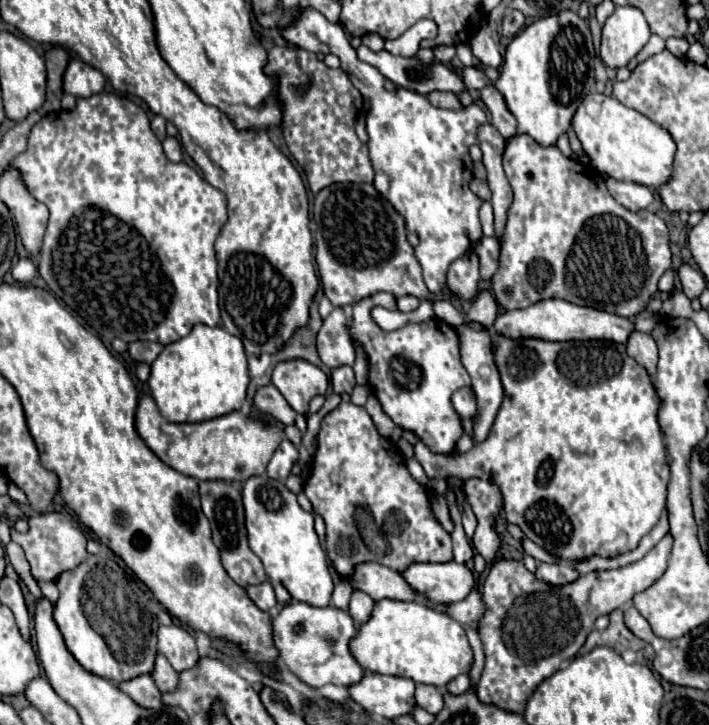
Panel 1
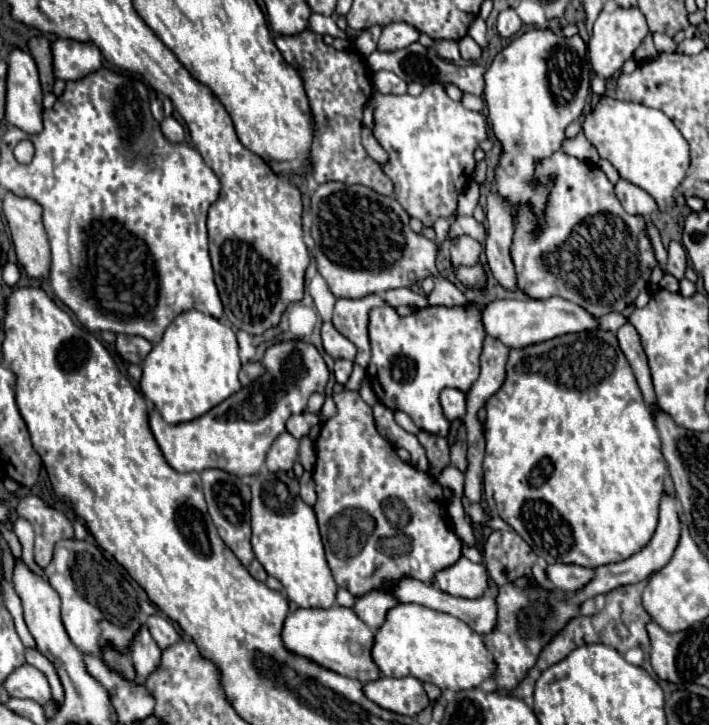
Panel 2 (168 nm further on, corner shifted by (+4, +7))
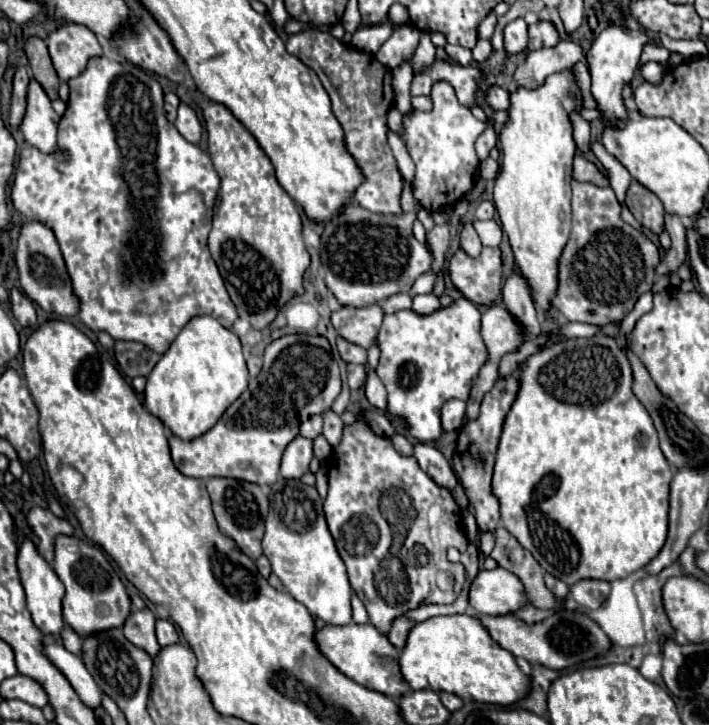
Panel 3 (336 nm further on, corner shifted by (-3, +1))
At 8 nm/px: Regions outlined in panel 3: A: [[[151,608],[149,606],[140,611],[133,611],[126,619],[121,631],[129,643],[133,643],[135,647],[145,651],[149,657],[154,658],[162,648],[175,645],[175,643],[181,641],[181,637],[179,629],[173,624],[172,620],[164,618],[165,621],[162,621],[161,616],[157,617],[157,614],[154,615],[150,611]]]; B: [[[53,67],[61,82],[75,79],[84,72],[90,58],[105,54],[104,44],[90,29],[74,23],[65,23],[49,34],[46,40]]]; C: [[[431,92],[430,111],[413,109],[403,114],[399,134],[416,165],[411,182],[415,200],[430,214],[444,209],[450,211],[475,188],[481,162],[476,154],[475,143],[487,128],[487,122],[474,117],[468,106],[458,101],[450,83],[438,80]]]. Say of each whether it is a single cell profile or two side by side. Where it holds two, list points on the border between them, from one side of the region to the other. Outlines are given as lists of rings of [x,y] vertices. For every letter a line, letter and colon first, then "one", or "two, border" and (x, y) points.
A: two, border (157, 617), (154, 622), (155, 637), (163, 647)
B: one
C: one

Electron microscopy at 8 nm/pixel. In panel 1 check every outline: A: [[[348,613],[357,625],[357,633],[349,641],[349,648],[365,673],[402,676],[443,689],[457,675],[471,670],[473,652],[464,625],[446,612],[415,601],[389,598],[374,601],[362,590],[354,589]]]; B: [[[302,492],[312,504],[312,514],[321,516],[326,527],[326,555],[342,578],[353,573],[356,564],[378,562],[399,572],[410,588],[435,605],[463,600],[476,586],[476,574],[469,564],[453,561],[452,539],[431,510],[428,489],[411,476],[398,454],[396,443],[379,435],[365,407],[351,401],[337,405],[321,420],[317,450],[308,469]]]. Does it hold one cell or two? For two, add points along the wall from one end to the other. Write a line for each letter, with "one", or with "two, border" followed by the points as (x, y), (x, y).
A: two, border (375, 601), (369, 617), (357, 626)
B: two, border (452, 560), (412, 562), (400, 573)

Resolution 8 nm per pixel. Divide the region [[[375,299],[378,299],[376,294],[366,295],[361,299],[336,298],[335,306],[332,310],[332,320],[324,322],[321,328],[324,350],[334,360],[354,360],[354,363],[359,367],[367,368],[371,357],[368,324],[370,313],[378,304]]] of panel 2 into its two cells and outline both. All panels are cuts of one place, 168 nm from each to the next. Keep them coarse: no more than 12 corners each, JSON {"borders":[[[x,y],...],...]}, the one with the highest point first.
{"borders":[[[376,294],[336,298],[333,326],[355,344],[354,363],[371,357],[368,324]],[[330,320],[323,323],[322,345],[334,360],[355,360],[355,344]]]}

